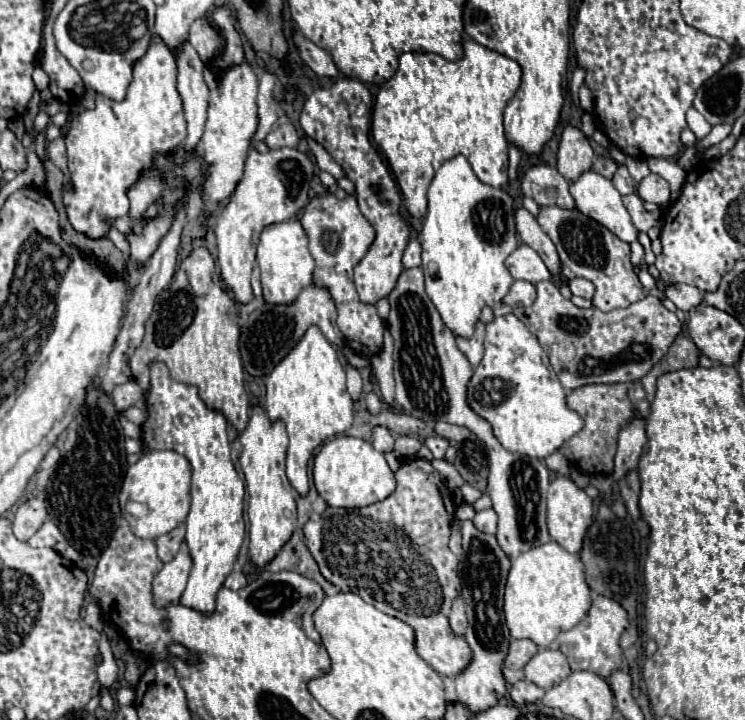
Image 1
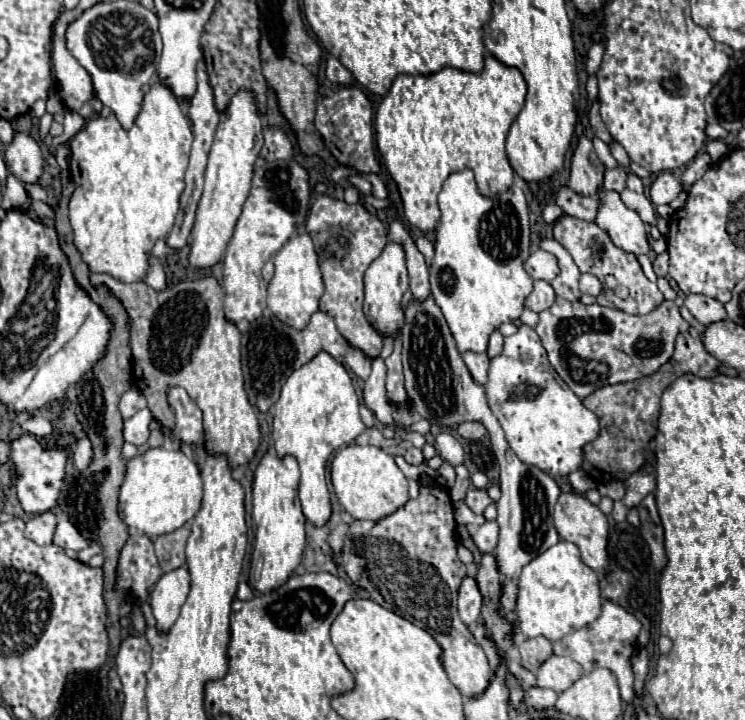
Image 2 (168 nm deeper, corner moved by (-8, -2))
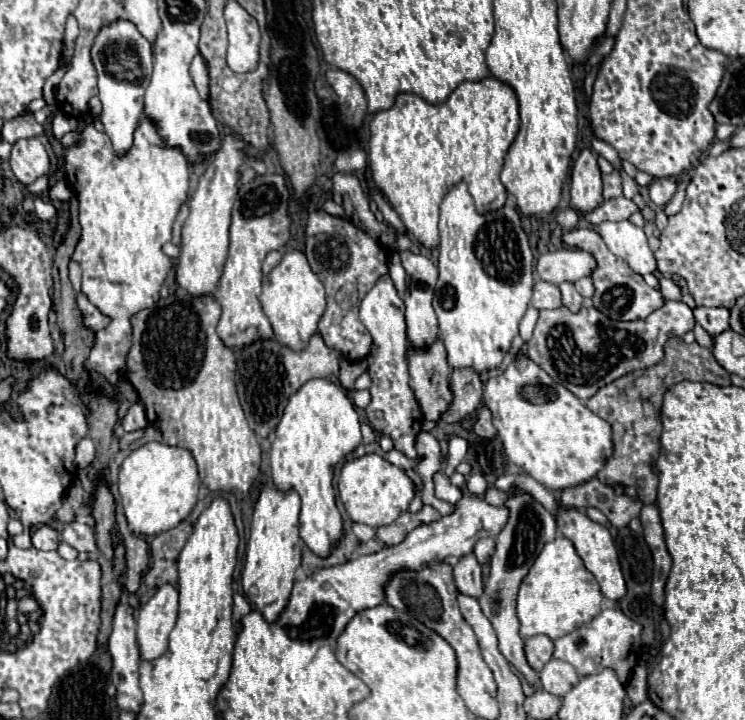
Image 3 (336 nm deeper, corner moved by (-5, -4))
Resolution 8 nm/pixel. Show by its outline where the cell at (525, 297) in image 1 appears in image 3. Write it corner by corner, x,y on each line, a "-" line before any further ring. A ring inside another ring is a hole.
538,280
534,284
534,296
532,296
532,306
538,310
554,310
558,306
562,306
560,300
560,288
556,284

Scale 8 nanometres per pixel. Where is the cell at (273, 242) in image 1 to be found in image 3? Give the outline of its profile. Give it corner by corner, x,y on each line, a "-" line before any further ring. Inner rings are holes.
298,250
286,252
282,262
270,274
266,274
262,278
260,304
274,328
276,340
282,342
284,346
290,346
292,350
304,350
306,342
318,330
316,328
318,320
322,318
322,314
326,310
326,296
324,296
322,282
310,270
308,260
302,252
298,252

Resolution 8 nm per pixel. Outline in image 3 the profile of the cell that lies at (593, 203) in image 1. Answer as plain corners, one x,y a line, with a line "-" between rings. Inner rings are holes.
628,220
602,222
598,224
598,234
612,254
628,262
632,272
644,276
656,270
656,258
648,248
648,238
642,228
630,224

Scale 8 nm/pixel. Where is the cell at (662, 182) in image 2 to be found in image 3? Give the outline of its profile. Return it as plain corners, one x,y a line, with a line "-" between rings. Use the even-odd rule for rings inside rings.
658,178
650,184
650,200
656,206
664,206
670,202
670,198
676,192
676,182
670,178

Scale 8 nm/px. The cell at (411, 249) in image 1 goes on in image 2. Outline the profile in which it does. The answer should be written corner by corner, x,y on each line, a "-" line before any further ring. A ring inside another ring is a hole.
401,234
399,242
405,246
405,254
407,254
407,270
409,270
411,292
413,292
415,298
423,300
431,294
431,290
429,290
429,270
427,270
427,264
425,264
425,258
417,250
417,246
411,240
409,234

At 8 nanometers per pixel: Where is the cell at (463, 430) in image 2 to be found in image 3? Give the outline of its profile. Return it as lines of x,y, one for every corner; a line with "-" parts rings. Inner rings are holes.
486,406
480,408
480,414
478,414
478,422
474,426
474,432
482,438
494,438
496,436
496,428
492,424
492,414

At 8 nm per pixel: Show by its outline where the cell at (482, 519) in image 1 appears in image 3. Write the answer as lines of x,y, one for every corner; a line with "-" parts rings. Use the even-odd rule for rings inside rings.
482,538
476,546
474,546
474,556
480,564
488,564
490,556
494,554
494,538

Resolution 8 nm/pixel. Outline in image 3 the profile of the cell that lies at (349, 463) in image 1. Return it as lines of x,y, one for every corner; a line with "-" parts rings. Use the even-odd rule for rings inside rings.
366,454
358,460
350,460
342,466
338,478
340,500
354,522
368,524
374,528
392,524
400,514
404,514
414,498
414,482
404,470
390,464
378,454

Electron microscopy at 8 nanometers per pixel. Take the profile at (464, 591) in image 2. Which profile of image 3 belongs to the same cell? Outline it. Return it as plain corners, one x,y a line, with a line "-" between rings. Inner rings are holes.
472,554
462,556
460,562
454,566
454,580
456,580
456,586
462,594
468,594
474,598
482,594
480,564

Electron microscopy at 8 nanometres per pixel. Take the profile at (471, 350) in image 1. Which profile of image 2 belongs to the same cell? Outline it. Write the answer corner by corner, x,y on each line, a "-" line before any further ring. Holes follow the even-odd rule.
465,352
463,360
469,366
469,372
471,372
473,380
479,382
479,384
485,384
487,382
487,370
489,370
489,356
487,356
487,352
483,352
483,354

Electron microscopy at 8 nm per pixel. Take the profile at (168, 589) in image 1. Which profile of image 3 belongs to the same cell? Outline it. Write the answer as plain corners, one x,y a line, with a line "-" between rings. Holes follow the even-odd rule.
164,584
138,612
138,648
142,660
160,658
166,652
168,634
174,628
178,614
178,590

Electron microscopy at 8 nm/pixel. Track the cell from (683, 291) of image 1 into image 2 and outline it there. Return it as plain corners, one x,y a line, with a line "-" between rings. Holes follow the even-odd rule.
691,294
685,298
685,306
689,308
689,312
701,322
701,324
711,324
717,320
725,320
725,308
721,302
709,298
709,296
701,296
701,294

